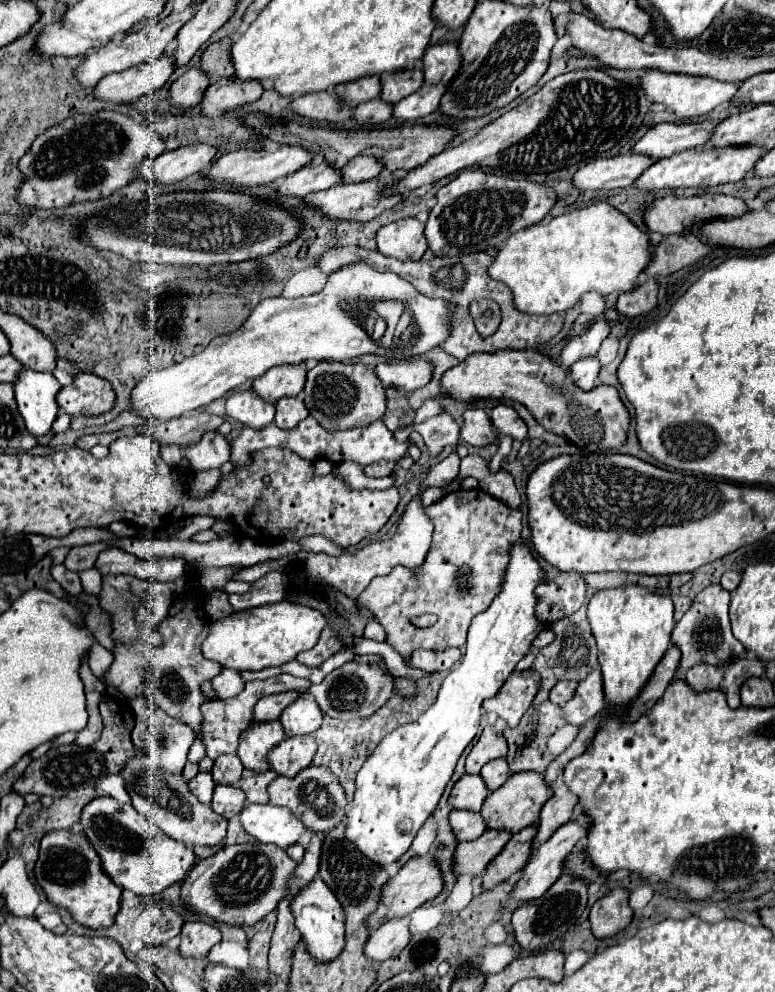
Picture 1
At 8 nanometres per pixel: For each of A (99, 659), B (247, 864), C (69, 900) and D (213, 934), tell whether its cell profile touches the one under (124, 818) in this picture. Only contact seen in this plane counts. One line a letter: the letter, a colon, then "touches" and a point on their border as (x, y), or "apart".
A: apart
B: touches (189, 872)
C: touches (100, 861)
D: apart

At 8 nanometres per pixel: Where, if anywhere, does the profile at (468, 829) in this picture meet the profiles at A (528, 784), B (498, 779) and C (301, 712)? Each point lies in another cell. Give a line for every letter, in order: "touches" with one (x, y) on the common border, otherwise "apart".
A: touches (483, 820)
B: apart
C: apart

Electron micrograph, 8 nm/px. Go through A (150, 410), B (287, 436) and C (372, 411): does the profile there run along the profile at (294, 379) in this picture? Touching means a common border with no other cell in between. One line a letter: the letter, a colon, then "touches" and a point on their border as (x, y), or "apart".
A: touches (279, 366)
B: apart
C: touches (305, 381)

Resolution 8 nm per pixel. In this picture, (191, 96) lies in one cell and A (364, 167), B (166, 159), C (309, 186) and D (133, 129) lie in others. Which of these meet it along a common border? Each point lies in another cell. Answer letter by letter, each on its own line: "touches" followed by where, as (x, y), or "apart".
A: apart
B: apart
C: apart
D: apart

